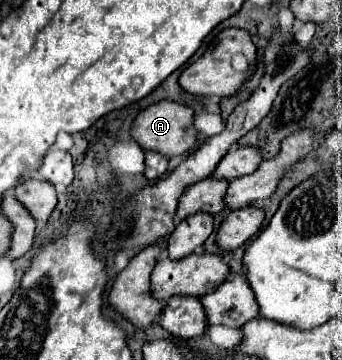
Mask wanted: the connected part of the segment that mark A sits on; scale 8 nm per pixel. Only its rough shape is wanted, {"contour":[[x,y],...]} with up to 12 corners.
{"contour":[[148,105],[130,135],[144,151],[180,155],[196,145],[194,111]]}

